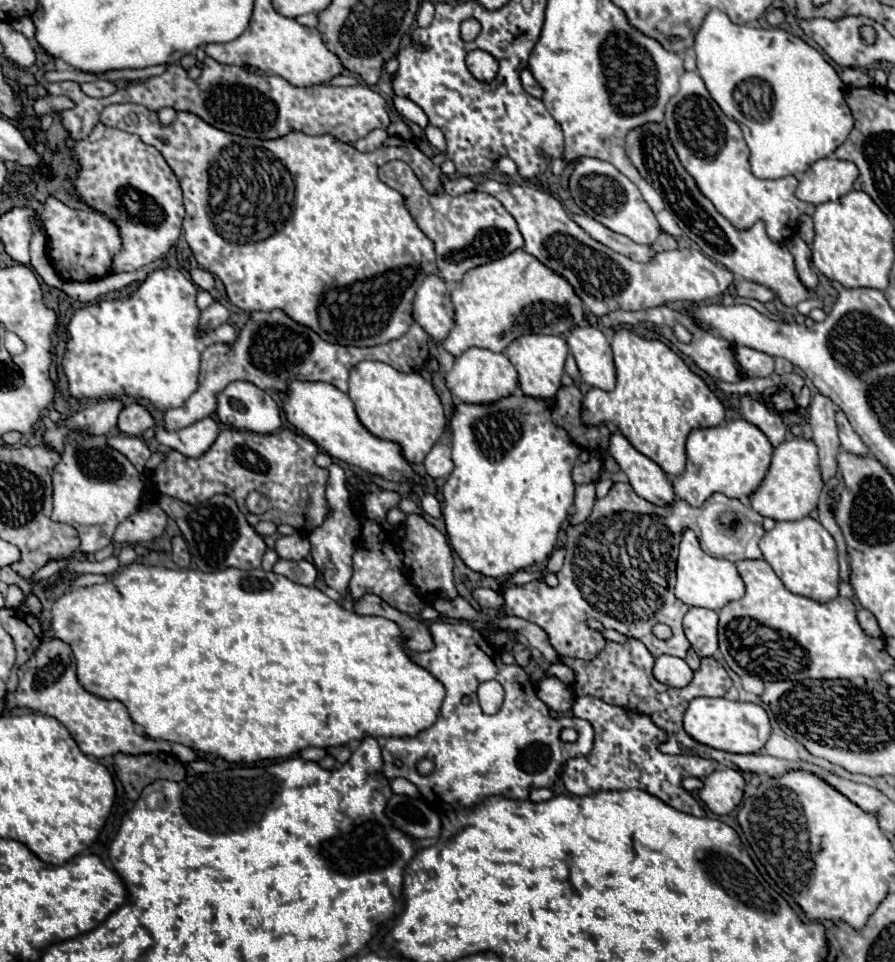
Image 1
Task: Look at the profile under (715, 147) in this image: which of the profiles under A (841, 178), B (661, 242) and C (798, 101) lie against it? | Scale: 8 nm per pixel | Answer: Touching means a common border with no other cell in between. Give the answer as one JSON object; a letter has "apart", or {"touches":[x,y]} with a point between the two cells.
{"A":{"touches":[799,198]},"B":"apart","C":{"touches":[742,132]}}

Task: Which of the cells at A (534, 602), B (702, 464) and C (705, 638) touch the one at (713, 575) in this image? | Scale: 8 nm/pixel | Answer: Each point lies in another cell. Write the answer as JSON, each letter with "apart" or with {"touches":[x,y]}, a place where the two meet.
{"A":{"touches":[703,551]},"B":"apart","C":{"touches":[703,607]}}

